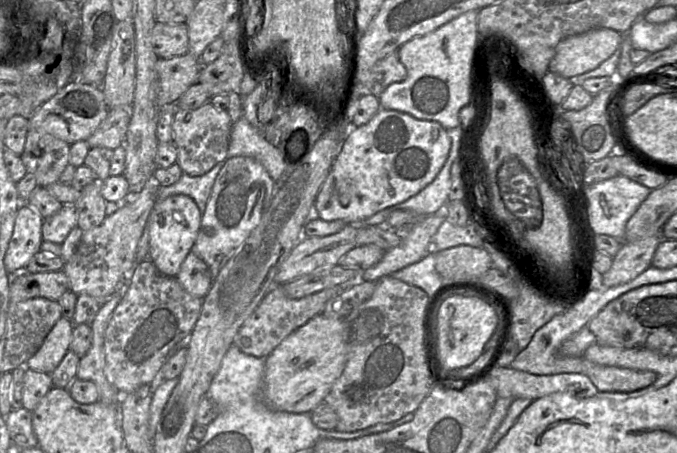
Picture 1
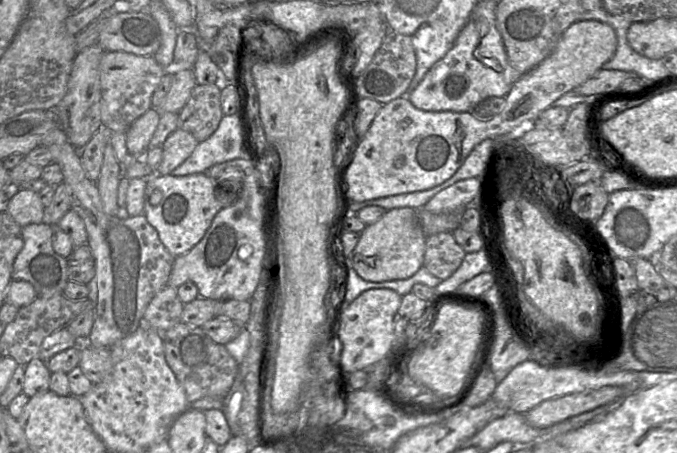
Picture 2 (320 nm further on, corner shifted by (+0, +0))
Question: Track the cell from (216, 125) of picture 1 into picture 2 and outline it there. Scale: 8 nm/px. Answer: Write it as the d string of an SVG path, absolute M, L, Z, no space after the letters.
M177 129L163 143L163 159L157 169L159 175L171 175L188 157L199 142L189 132Z

